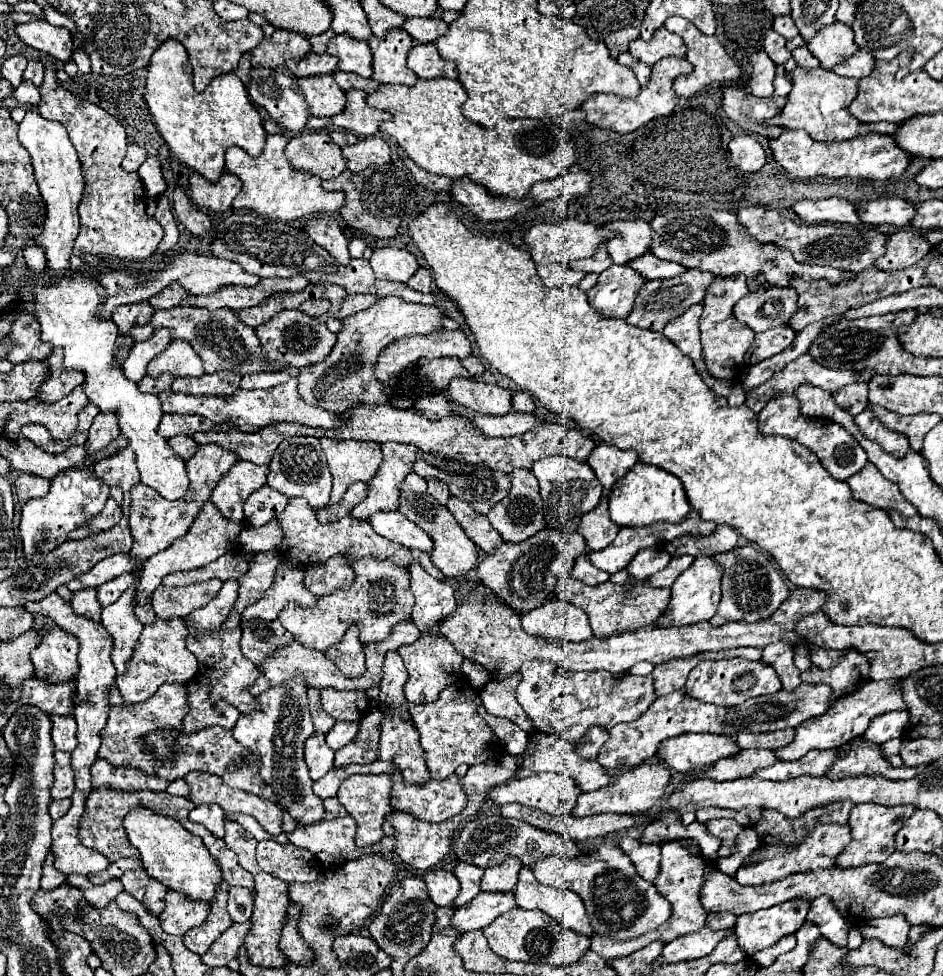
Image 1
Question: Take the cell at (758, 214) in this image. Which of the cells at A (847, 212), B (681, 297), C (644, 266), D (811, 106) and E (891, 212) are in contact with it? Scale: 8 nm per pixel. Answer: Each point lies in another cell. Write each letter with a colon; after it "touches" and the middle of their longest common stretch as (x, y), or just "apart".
A: touches (833, 222)
B: apart
C: apart
D: apart
E: touches (869, 224)

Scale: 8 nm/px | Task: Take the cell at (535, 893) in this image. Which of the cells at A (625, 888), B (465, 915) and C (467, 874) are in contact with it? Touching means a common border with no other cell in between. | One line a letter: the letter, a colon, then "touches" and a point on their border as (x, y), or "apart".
A: touches (565, 889)
B: touches (515, 898)
C: apart

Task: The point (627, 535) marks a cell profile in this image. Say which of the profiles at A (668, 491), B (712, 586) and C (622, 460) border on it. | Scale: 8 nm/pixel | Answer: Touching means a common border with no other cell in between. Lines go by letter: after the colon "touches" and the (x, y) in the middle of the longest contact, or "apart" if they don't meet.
A: touches (645, 526)
B: apart
C: apart

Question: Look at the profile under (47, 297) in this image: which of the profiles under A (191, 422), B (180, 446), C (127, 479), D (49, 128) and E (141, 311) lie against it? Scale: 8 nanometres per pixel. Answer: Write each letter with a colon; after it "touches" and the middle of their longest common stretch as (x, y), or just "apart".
A: touches (158, 426)
B: touches (174, 451)
C: touches (135, 462)
D: touches (45, 257)
E: touches (115, 324)

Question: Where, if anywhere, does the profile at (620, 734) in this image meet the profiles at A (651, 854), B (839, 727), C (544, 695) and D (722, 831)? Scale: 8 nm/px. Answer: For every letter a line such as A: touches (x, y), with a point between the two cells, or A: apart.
A: apart
B: touches (815, 716)
C: touches (635, 719)
D: apart

